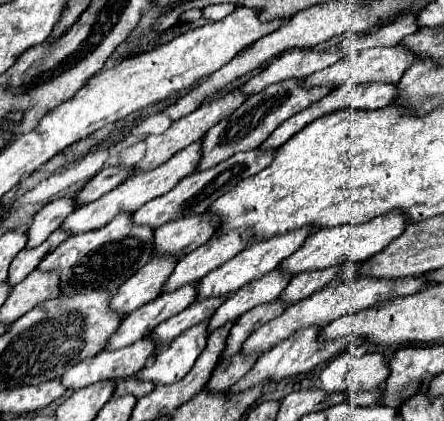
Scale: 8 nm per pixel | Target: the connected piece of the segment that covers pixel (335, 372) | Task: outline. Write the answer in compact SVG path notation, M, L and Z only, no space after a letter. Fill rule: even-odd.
M350 352L334 358L320 374L322 390L334 392L372 392L388 378L390 370L384 364L384 356L378 352L364 354L360 358Z

